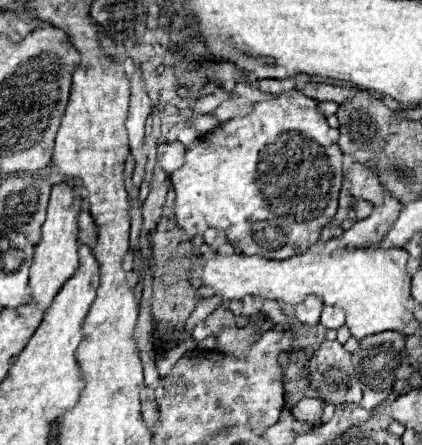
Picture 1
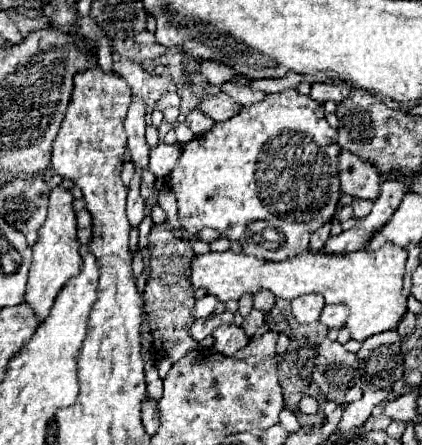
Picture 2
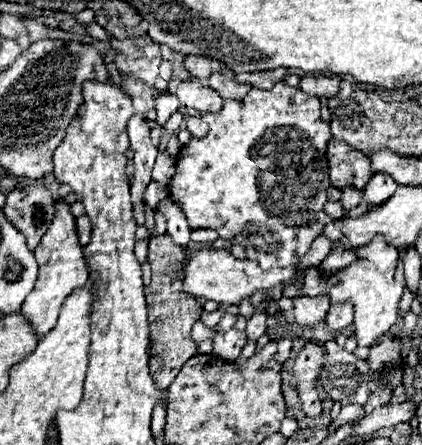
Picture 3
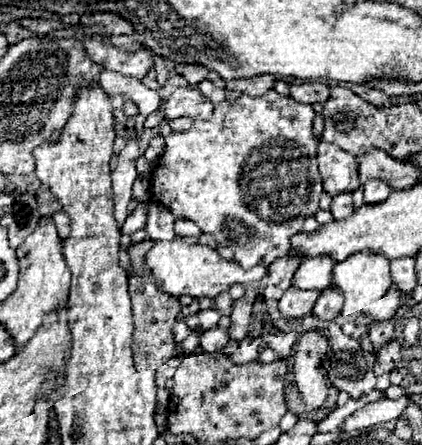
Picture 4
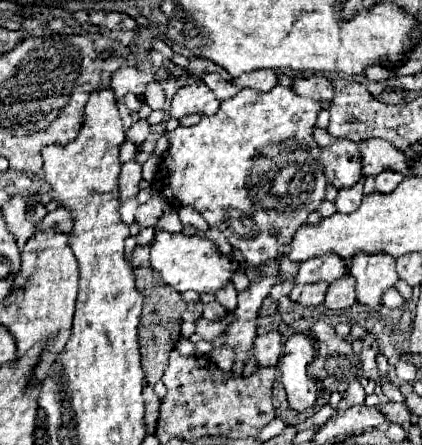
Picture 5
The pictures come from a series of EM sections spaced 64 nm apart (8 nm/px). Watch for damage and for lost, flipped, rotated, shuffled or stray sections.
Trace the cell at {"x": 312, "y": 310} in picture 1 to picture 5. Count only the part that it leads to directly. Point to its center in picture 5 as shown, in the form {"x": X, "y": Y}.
{"x": 312, "y": 295}

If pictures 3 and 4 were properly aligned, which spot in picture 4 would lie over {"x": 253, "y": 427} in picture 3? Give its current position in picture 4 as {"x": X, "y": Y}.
{"x": 258, "y": 418}

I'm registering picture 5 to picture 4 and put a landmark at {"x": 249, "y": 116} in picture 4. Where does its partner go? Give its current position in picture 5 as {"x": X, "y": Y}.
{"x": 259, "y": 112}

